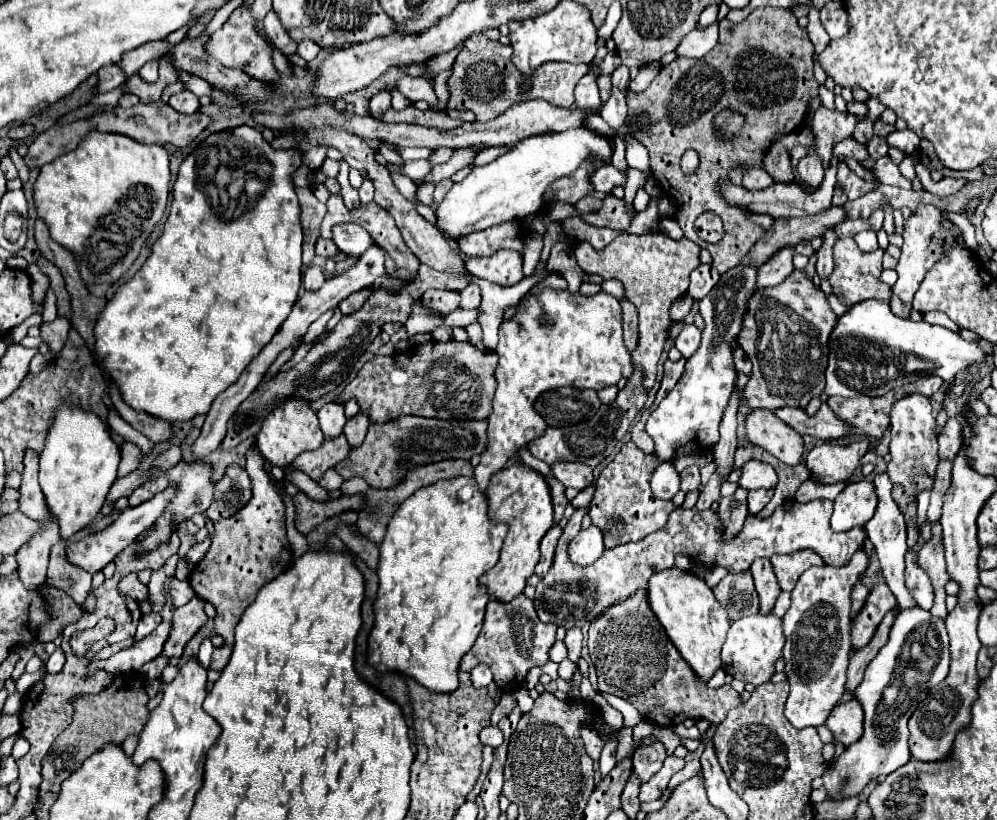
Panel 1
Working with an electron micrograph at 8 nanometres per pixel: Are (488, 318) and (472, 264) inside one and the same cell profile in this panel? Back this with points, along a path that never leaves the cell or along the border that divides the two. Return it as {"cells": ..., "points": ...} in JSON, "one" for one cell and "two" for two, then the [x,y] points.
{"cells":"two","points":[[471,277],[480,277],[501,287],[516,285],[524,278]]}

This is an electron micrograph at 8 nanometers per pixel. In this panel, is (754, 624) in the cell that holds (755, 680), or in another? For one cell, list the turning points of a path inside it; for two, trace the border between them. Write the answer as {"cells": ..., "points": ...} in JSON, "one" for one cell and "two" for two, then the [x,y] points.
{"cells":"one","points":[[763,675],[758,647]]}

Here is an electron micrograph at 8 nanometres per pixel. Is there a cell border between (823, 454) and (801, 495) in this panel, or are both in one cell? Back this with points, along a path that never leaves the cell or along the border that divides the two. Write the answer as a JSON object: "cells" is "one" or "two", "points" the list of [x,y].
{"cells":"two","points":[[811,477],[819,481],[819,483],[824,484],[837,484],[847,480]]}

